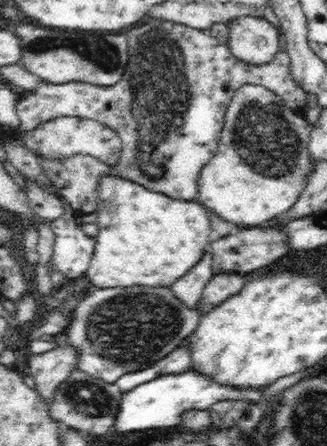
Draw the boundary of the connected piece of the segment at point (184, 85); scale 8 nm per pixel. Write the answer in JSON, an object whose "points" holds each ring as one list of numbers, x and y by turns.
{"points":[[145,19,139,23,139,27,131,29,129,31,129,63,124,69,124,74,122,78,112,86,98,86,97,84,92,83,83,83,83,82,69,82,69,83,60,83,53,84,49,82,42,81,37,89,33,90,33,93,26,95,24,98,18,100,16,107,16,112,19,119,19,126,22,131,32,131,36,130,41,123,49,122,49,119,56,119,61,117,73,117,73,118,87,118,98,121,103,126,110,127,111,130,118,133,118,137,122,141,122,151,121,157,116,164,104,164,101,160,98,160,95,157,88,157,79,155,77,157,71,157,71,159,42,159,41,165,44,169,44,174,46,177,52,181,52,185,57,189,57,196,64,201,64,204,67,208,70,208,75,213,88,214,97,211,97,189,100,184,100,179,105,175,117,175,121,178,131,180,133,183,138,183,143,187,149,188,151,191,161,192,166,196,169,196,173,199,180,200,192,200,195,201,196,194,198,191,198,178,200,175,201,169,204,165,207,165,207,162,217,153,221,129,224,125,224,119,226,114,226,109,229,107,230,101,233,99,234,93,243,85,243,84,257,84,258,86,263,86,269,88,269,91,272,91,273,94,277,94,281,101,291,111,297,113,297,115,302,115,304,112,304,107,309,103,306,98,307,91,304,91,303,87,300,87,294,77,292,77,292,71,290,71,290,58,288,53,279,51,277,55,273,58,273,61,270,63,265,63,262,65,253,65,247,64,235,57,230,50,229,45,229,36,230,36,230,27,226,23,217,23,213,24,210,28,205,28,199,30,197,28,190,28,178,23,171,23,167,25,165,21,159,21,159,19]]}

